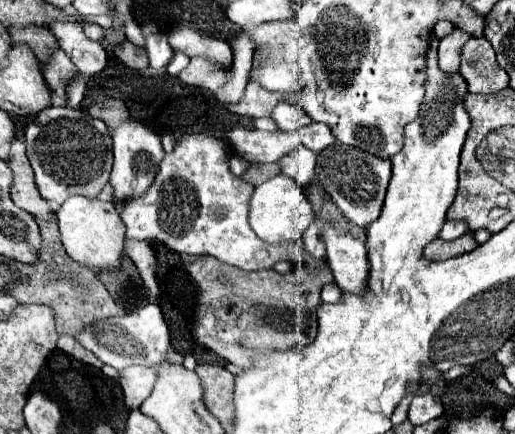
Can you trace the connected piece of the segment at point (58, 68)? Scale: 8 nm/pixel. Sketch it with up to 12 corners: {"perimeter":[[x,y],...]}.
{"perimeter":[[62,49],[42,65],[46,83],[60,97],[74,63]]}

